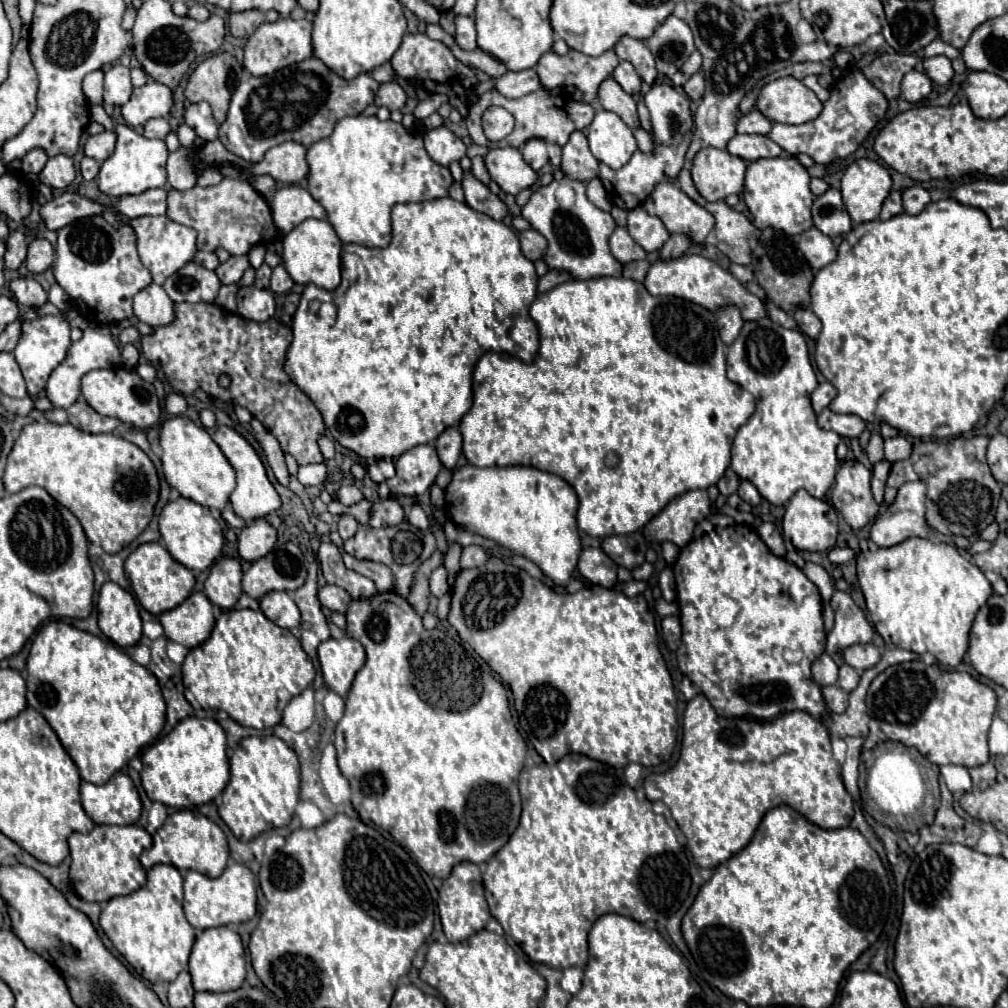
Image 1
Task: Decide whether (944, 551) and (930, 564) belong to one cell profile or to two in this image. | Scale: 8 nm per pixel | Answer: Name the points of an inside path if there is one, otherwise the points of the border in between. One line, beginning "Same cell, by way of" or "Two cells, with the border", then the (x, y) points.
Same cell, by way of (936, 557)

